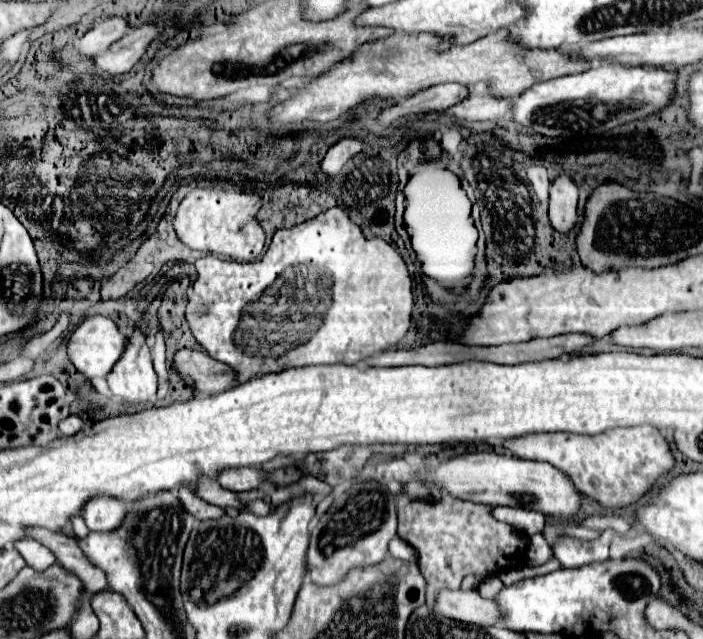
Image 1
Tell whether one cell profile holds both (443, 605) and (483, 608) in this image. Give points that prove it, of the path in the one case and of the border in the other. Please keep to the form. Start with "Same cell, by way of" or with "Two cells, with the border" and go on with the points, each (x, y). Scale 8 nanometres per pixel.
Same cell, by way of (463, 613)

